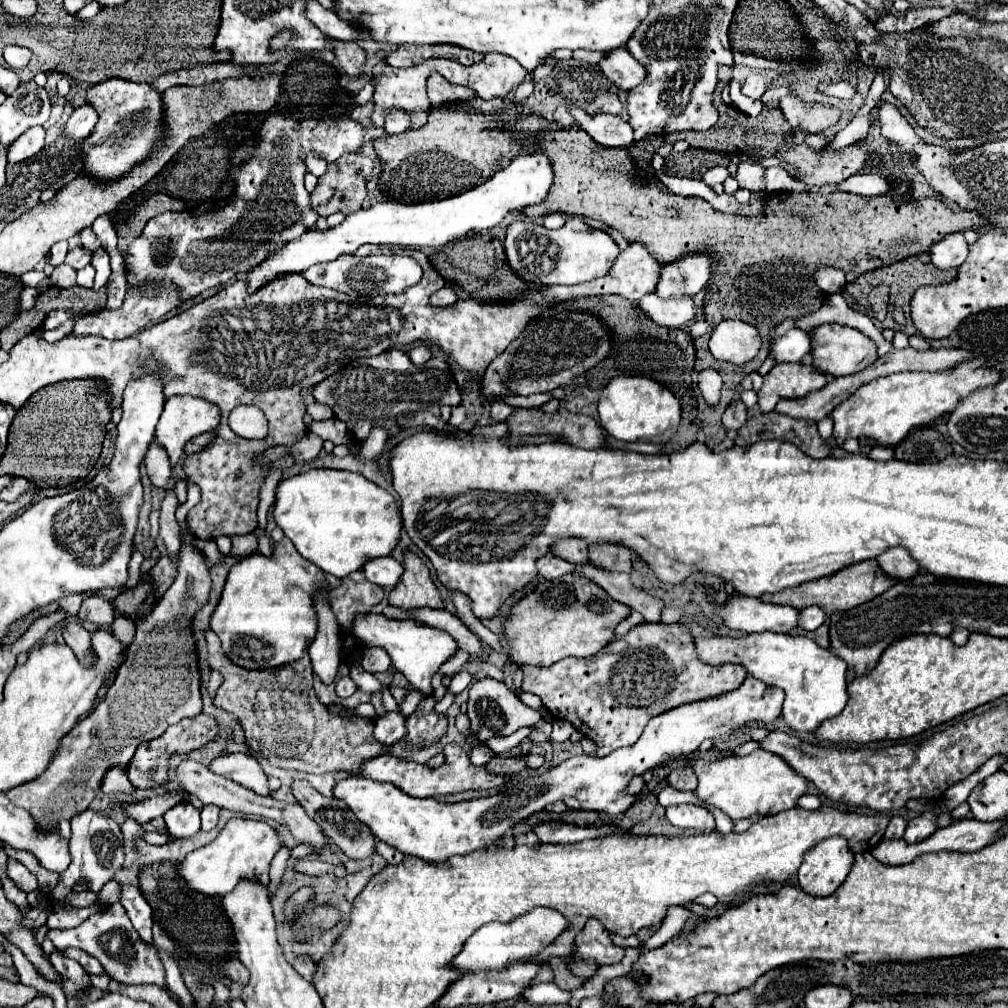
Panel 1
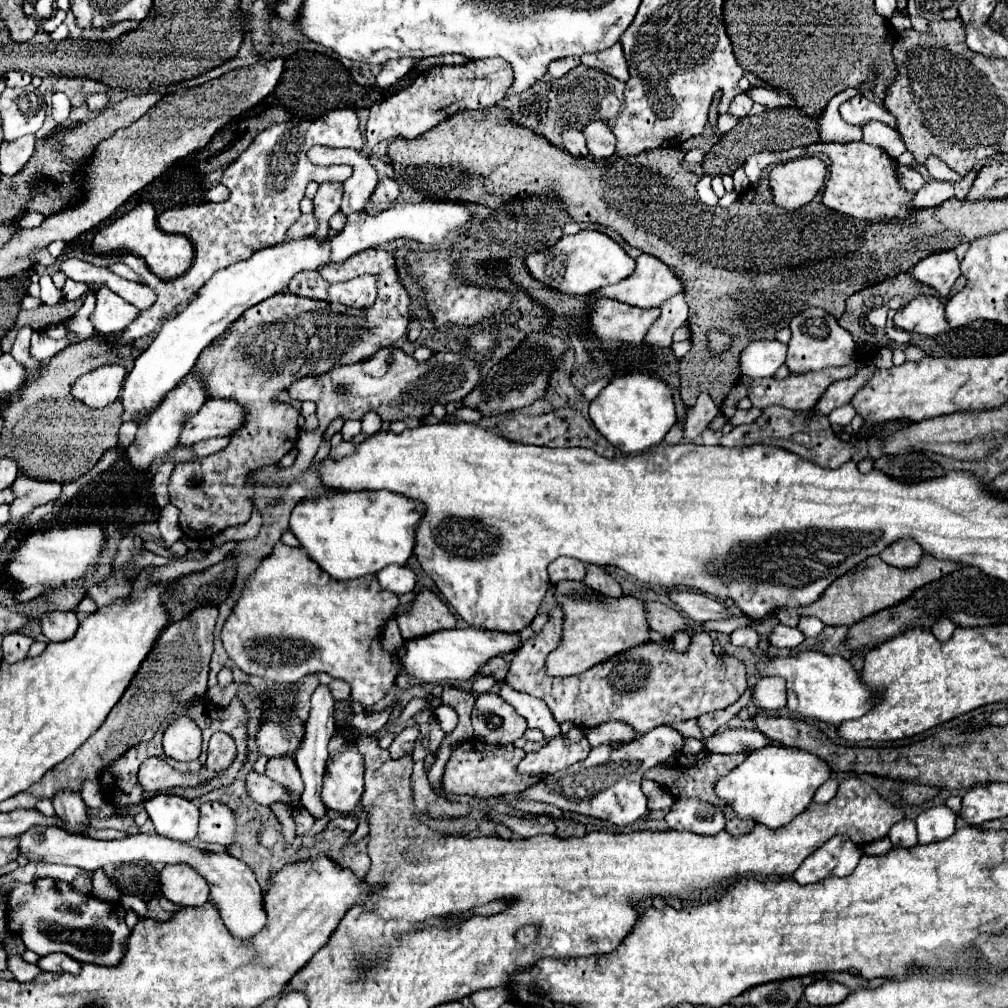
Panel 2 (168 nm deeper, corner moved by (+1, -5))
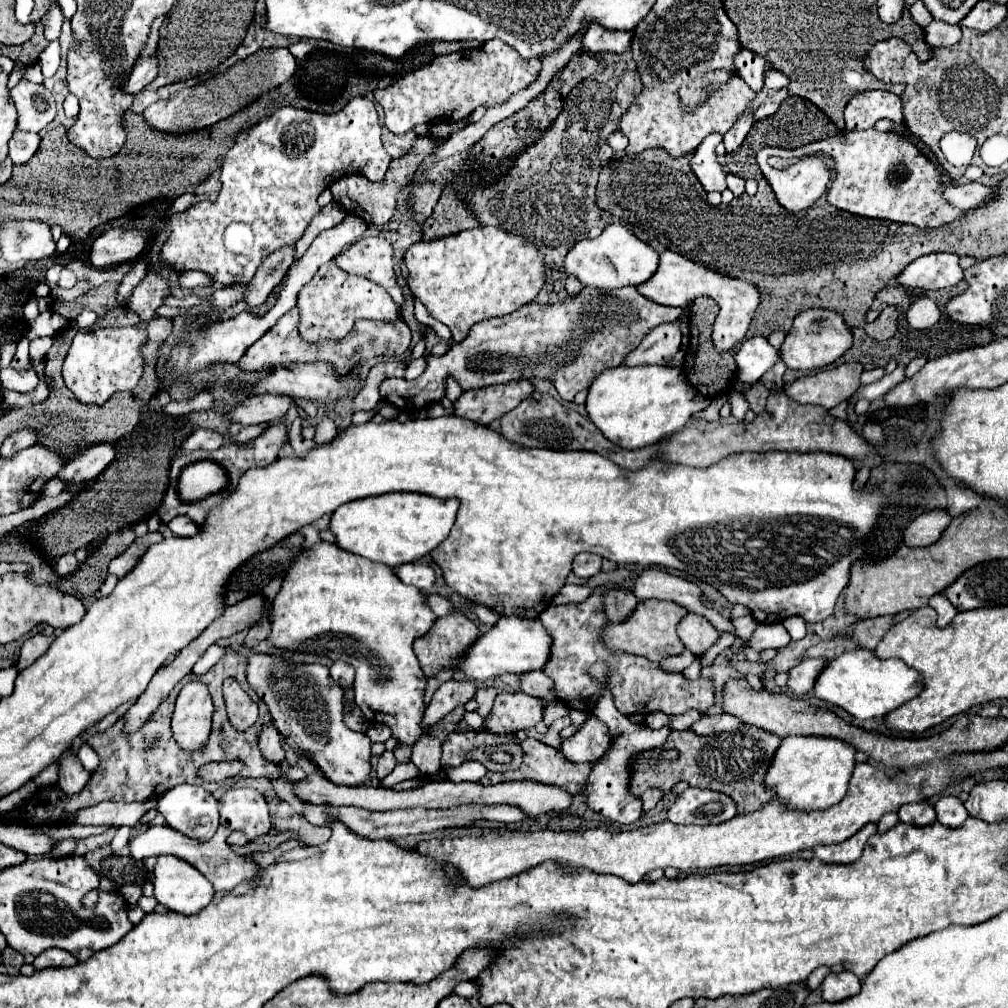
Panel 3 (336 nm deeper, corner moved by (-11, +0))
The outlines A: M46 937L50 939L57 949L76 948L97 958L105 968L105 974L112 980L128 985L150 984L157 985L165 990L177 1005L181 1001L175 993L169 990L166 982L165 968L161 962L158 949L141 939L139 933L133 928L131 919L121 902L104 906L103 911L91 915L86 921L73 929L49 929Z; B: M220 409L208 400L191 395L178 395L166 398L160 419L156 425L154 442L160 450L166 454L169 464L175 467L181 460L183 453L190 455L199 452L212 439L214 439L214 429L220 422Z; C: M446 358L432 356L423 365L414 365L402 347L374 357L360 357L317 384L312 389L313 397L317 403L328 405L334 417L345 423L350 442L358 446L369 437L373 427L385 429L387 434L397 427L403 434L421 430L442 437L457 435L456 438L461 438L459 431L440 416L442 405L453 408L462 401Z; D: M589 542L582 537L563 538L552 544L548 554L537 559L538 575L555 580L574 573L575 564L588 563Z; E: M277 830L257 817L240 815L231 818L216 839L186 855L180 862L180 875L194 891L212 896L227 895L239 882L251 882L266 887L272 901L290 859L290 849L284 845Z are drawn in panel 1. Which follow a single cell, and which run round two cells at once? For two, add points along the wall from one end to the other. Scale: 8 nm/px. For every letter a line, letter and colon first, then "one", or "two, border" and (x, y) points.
A: one
B: two, border (213, 432), (206, 431), (193, 436), (183, 446), (184, 452)
C: one
D: two, border (548, 554), (554, 554), (574, 564)
E: two, border (284, 846), (274, 855), (270, 862), (267, 887)

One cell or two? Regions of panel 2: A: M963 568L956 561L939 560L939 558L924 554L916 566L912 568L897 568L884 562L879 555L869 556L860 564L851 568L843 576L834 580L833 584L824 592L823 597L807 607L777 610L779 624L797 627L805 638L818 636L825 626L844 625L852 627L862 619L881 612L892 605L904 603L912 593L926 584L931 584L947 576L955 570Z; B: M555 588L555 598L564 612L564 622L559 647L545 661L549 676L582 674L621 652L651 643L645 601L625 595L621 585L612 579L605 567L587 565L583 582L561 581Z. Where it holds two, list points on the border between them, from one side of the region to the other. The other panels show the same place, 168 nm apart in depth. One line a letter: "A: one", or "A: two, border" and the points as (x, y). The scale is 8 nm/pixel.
A: two, border (825, 625), (813, 615), (802, 615), (797, 621), (797, 626)
B: two, border (583, 583), (603, 595), (611, 597), (624, 595)

